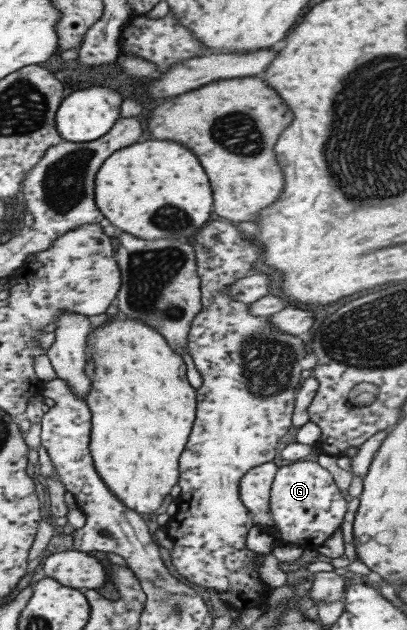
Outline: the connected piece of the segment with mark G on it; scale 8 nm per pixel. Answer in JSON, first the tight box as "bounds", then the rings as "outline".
{"bounds":[267,461,347,550],"outline":[[[293,461],[280,466],[273,477],[269,498],[275,526],[267,530],[274,536],[275,546],[293,543],[302,549],[317,550],[335,528],[340,528],[347,509],[347,502],[337,489],[333,476],[317,461]]]}

